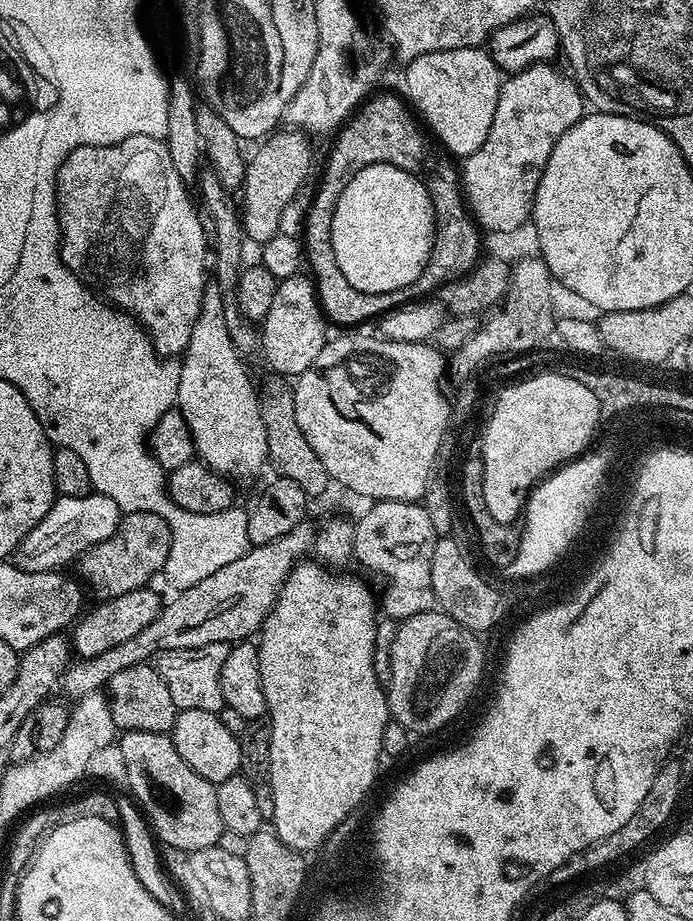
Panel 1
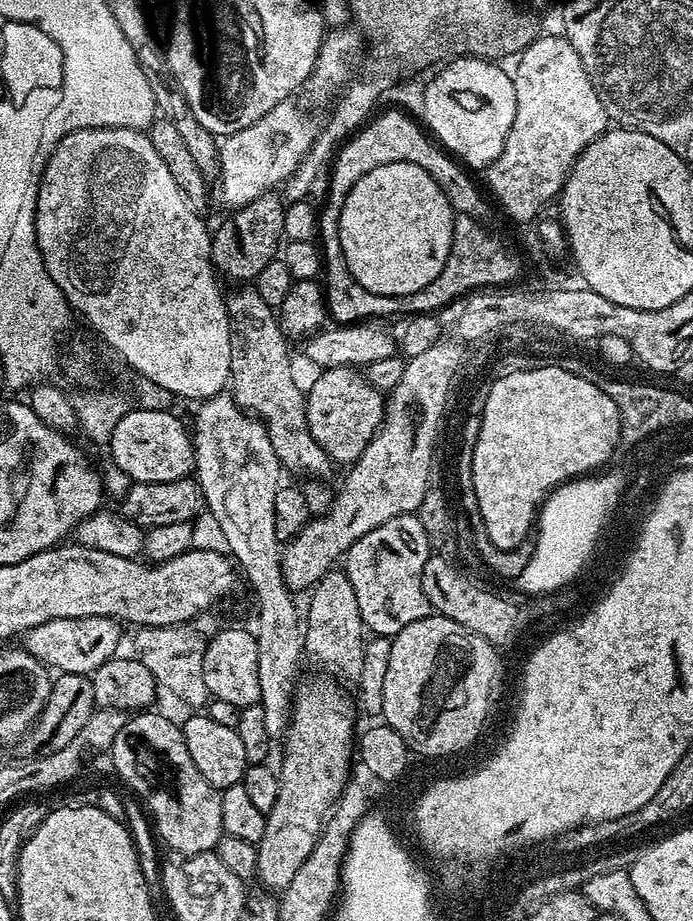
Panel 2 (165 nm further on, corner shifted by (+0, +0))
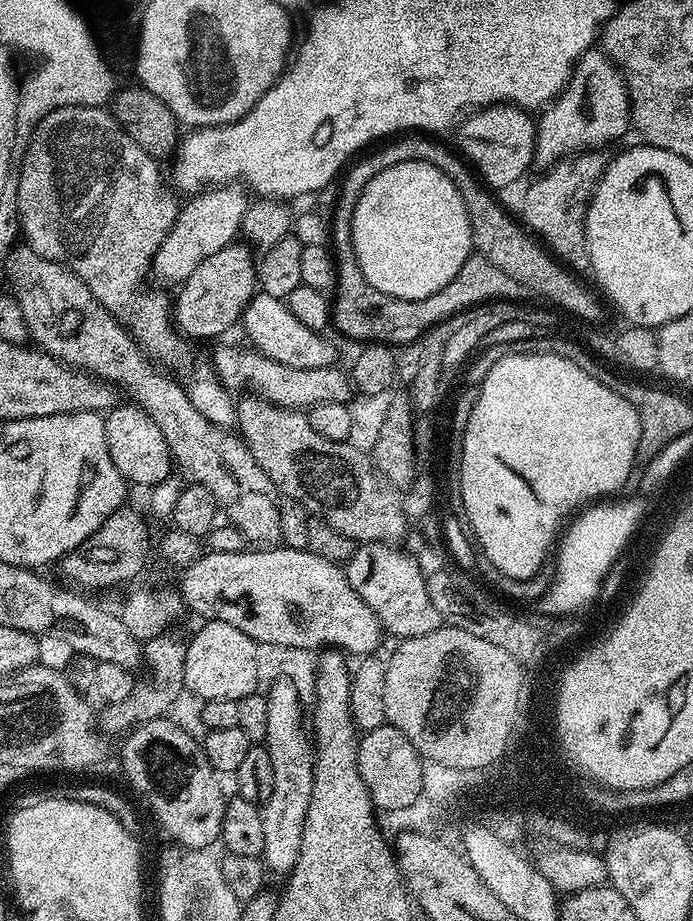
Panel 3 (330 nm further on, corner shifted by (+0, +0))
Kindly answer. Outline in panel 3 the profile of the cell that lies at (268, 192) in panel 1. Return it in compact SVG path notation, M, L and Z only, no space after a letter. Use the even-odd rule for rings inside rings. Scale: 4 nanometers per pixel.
M244 242L228 244L222 250L218 250L218 254L206 258L206 262L202 262L202 266L198 266L198 270L194 270L194 274L190 274L179 285L178 291L180 293L177 294L176 300L174 296L174 327L181 336L195 342L195 340L212 340L215 336L230 331L235 324L237 327L241 323L244 307L258 292L258 264L254 259L253 249Z

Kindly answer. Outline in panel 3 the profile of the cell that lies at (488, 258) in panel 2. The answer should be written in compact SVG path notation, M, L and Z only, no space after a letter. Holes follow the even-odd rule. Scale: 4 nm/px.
M348 208L344 212L333 211L330 216L330 247L336 258L336 286L334 299L331 301L331 323L344 336L361 342L375 342L389 346L403 346L417 343L427 336L436 324L451 318L459 312L465 312L488 301L511 300L519 301L522 289L504 276L494 262L486 257L473 254L458 270L442 290L430 294L421 300L399 300L390 294L382 294L366 280L366 274L358 266L358 258L354 254L352 241L352 219L348 216Z

